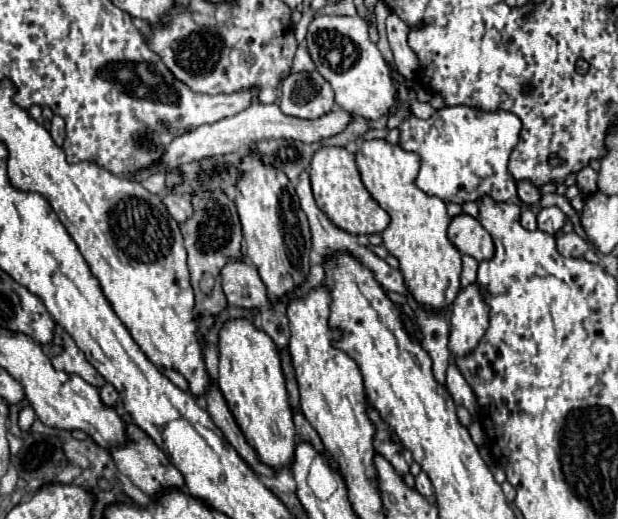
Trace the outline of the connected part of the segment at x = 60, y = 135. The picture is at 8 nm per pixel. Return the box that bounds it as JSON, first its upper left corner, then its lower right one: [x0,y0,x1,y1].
[50,115,66,145]

